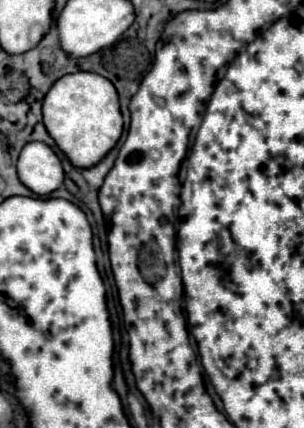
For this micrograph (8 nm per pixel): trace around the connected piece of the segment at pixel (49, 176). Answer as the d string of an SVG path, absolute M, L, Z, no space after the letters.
M27 143L17 161L17 173L25 187L35 195L49 195L61 187L65 173L59 157L45 143Z

